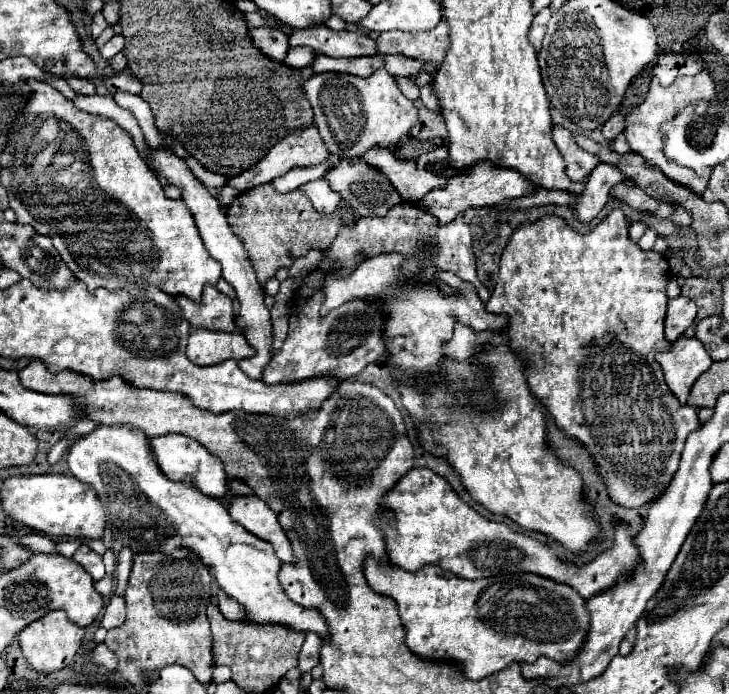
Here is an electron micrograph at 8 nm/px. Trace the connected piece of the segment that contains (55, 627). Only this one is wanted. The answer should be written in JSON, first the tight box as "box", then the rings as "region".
{"box":[18,610,84,674],"region":[[[58,610],[58,612],[46,614],[44,618],[28,624],[18,634],[18,638],[20,638],[20,648],[22,648],[22,654],[28,662],[28,666],[40,674],[50,674],[50,672],[62,670],[64,666],[68,666],[72,662],[74,654],[78,652],[78,648],[82,644],[84,630],[80,626],[76,626],[74,622],[70,622],[62,610]]]}

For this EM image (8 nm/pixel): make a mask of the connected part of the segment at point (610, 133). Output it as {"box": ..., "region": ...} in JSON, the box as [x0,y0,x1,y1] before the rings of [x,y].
{"box":[602,112,624,140],"region":[[[614,112],[602,126],[602,134],[606,136],[606,140],[614,140],[622,130],[624,130],[624,114],[622,112]]]}

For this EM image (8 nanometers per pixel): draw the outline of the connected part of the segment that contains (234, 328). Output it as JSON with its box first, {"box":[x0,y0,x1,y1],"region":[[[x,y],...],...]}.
{"box":[174,285,242,332],"region":[[[206,285],[200,302],[194,302],[186,296],[174,296],[174,300],[180,306],[184,320],[188,320],[190,328],[194,330],[204,328],[220,332],[242,332],[232,312],[232,298],[222,294],[216,286]]]}

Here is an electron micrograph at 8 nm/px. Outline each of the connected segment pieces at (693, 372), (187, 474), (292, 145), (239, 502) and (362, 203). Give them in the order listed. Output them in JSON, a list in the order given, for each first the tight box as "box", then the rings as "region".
[{"box":[656,336,712,404],"region":[[[684,336],[674,342],[672,350],[658,352],[656,360],[662,366],[668,388],[682,404],[686,404],[688,400],[694,380],[712,364],[712,358],[704,350],[702,342],[698,342],[698,338]]]},{"box":[150,434,228,498],"region":[[[172,434],[172,436],[158,436],[150,440],[150,446],[154,446],[154,454],[158,458],[158,466],[162,466],[162,472],[166,472],[168,478],[174,480],[192,480],[204,494],[212,494],[216,498],[226,496],[228,492],[228,474],[224,470],[224,464],[210,452],[206,450],[200,442],[196,442],[194,438],[186,438],[180,434]]]},{"box":[228,124,328,192],"region":[[[312,124],[312,126],[306,126],[306,128],[298,128],[292,134],[288,134],[286,138],[282,138],[258,164],[254,164],[246,172],[234,176],[228,184],[234,186],[238,192],[246,192],[246,190],[250,190],[254,186],[260,186],[260,184],[270,182],[276,176],[286,174],[288,170],[292,170],[296,166],[316,166],[316,164],[322,164],[326,158],[328,158],[326,144],[324,144],[322,136],[318,134],[318,128]]]},{"box":[228,496,294,562],"region":[[[236,496],[230,500],[228,504],[230,516],[242,524],[248,532],[252,532],[254,536],[268,540],[276,552],[280,552],[280,560],[282,562],[292,562],[294,554],[288,542],[286,532],[282,530],[282,526],[278,524],[276,514],[266,506],[264,500],[260,500],[258,496]]]},{"box":[324,160,400,216],"region":[[[340,160],[326,172],[324,178],[330,182],[330,186],[334,186],[334,190],[338,190],[342,194],[342,200],[346,200],[346,202],[350,202],[350,206],[354,206],[354,212],[358,216],[384,216],[394,204],[400,202],[400,194],[390,184],[390,180],[386,176],[382,176],[378,170],[374,170],[372,166],[362,164],[362,162]]]}]

